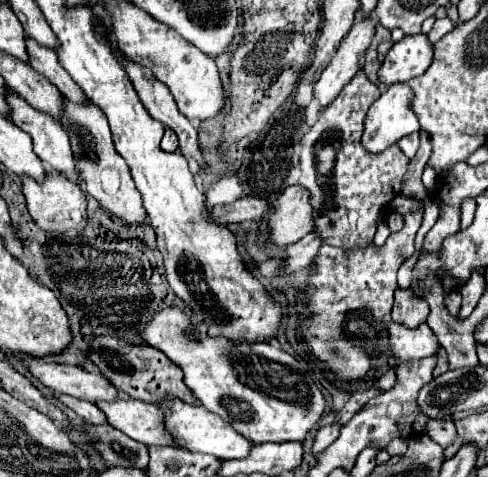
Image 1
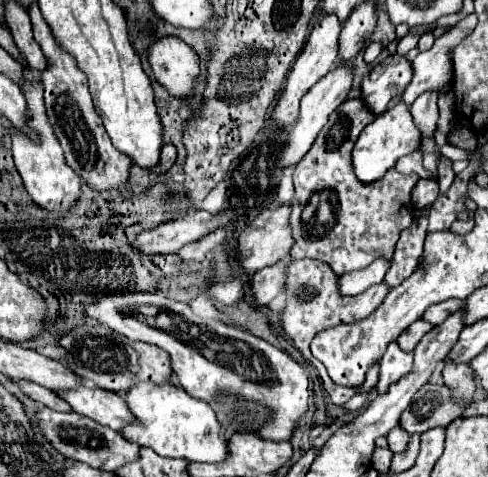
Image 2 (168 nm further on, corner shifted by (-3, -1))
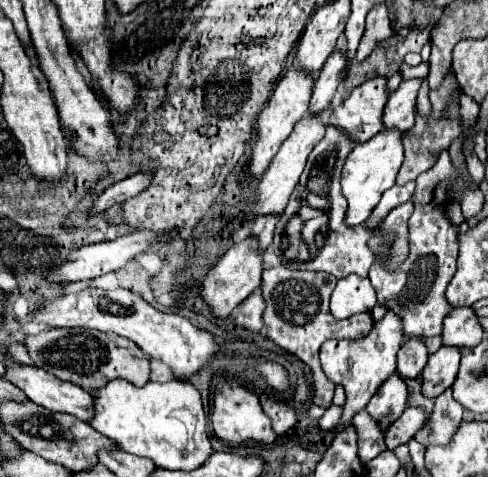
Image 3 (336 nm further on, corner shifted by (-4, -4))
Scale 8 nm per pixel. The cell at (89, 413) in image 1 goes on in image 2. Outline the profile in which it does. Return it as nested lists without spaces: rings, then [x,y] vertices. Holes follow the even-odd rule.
[[[14,381],[18,387],[20,387],[20,391],[24,393],[24,395],[28,395],[32,401],[36,401],[36,403],[40,403],[40,405],[44,405],[44,407],[50,407],[50,409],[54,409],[54,411],[72,411],[70,407],[68,407],[68,403],[64,403],[62,399],[58,399],[58,395],[54,393],[54,391],[50,391],[50,389],[46,389],[46,387],[40,387],[40,385],[36,385],[36,383],[30,383],[30,381]]]

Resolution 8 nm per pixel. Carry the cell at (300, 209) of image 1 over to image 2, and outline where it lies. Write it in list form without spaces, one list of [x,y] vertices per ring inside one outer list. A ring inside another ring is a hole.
[[[282,205],[282,207],[272,207],[262,211],[238,237],[238,247],[236,247],[236,255],[238,261],[242,263],[242,267],[246,269],[248,275],[260,271],[262,267],[270,267],[274,263],[278,263],[282,257],[288,255],[294,239],[290,235],[290,225],[288,225],[288,217],[290,217],[290,205]]]

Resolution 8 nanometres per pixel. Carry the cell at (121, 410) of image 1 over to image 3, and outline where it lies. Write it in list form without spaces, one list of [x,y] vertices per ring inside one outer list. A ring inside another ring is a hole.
[[[9,362],[5,378],[9,382],[13,382],[15,386],[19,386],[31,402],[45,406],[51,412],[67,412],[67,414],[73,414],[73,416],[77,416],[79,420],[85,420],[85,422],[91,422],[91,418],[95,416],[95,396],[91,392],[83,390],[81,386],[75,386],[71,382],[55,378],[51,372],[45,372],[41,368],[27,366],[27,364],[21,364],[21,362]]]

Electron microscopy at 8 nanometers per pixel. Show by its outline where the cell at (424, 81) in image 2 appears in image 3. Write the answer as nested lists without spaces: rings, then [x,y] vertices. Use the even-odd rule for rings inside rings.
[[[423,78],[403,80],[399,88],[391,92],[383,114],[385,128],[397,126],[401,132],[411,130],[411,126],[415,124],[415,100],[421,84],[423,84]]]

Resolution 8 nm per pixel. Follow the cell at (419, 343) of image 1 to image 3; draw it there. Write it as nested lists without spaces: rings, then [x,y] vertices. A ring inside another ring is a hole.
[[[393,372],[373,394],[371,402],[367,404],[367,410],[373,416],[373,420],[379,420],[387,412],[391,412],[393,420],[397,420],[407,406],[405,402],[407,402],[407,382],[399,376],[399,372]]]

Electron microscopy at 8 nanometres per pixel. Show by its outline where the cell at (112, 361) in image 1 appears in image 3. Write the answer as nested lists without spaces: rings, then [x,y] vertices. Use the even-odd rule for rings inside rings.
[[[47,328],[35,336],[27,336],[25,346],[37,368],[43,368],[57,378],[73,382],[89,392],[101,390],[115,378],[129,380],[135,386],[145,386],[149,382],[149,358],[135,342],[117,334],[103,334],[99,330],[85,328]]]

